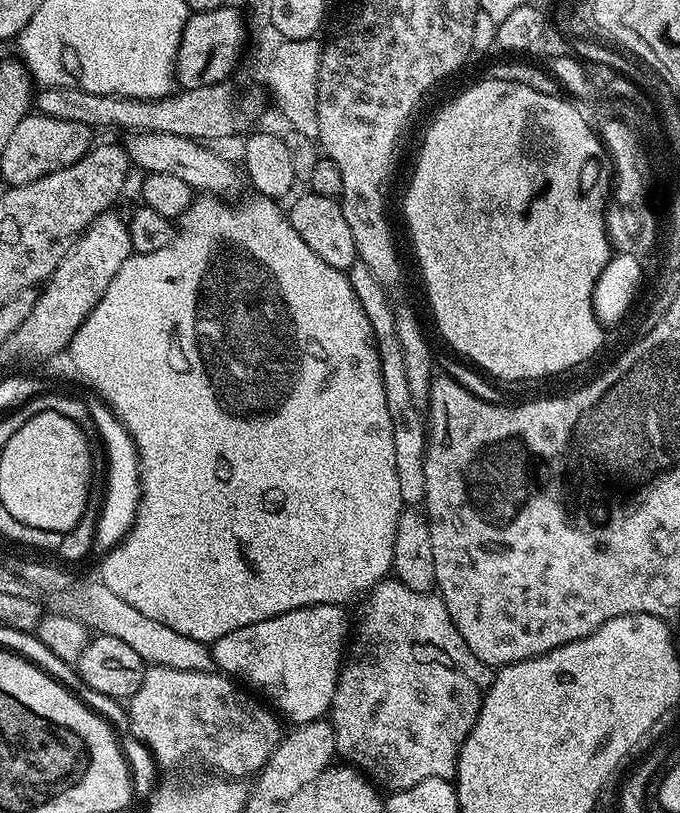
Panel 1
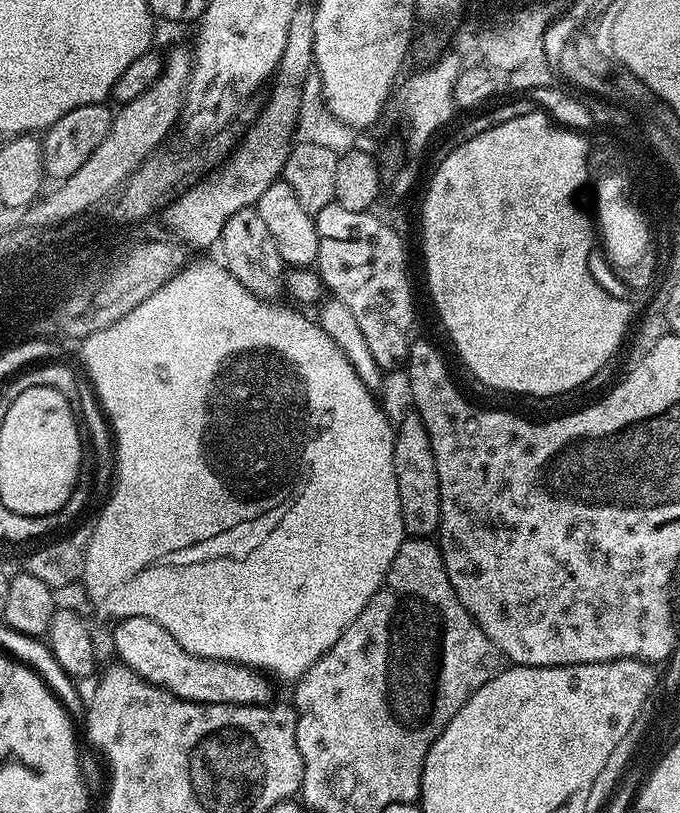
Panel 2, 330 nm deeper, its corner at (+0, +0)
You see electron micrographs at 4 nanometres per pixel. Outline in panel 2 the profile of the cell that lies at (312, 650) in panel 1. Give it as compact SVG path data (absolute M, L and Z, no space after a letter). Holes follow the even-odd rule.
M131 616L119 621L112 628L112 633L116 647L115 659L119 663L126 665L136 676L141 676L147 684L164 688L178 698L203 704L258 704L261 706L267 705L273 699L271 679L257 674L244 664L202 658L190 654L190 650L182 650L182 646L174 642L172 635L150 618Z

